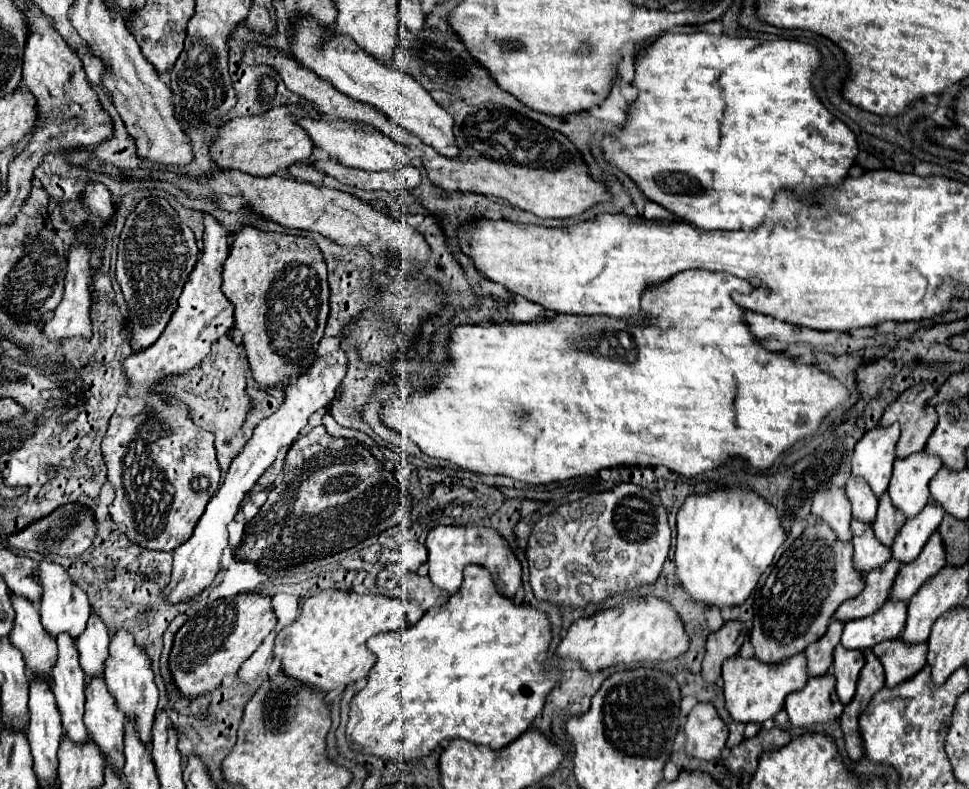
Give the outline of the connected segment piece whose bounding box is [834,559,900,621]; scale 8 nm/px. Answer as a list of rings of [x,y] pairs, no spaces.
[[[890,559],[884,567],[876,567],[876,571],[870,571],[864,577],[866,579],[864,591],[844,601],[834,613],[834,619],[852,621],[852,619],[862,619],[872,615],[890,597],[890,589],[898,569],[900,569],[900,563],[896,563],[896,559]]]

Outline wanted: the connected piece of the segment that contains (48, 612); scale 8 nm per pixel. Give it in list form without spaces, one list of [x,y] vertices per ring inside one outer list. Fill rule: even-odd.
[[[42,561],[38,565],[40,569],[40,587],[42,587],[42,599],[40,599],[40,615],[42,615],[42,625],[50,635],[58,633],[70,633],[74,639],[86,629],[86,621],[90,615],[90,603],[88,595],[72,583],[68,571],[52,561]]]

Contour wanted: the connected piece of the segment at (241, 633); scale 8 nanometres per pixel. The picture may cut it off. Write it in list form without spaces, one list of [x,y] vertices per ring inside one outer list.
[[[238,593],[206,603],[176,633],[170,653],[170,671],[184,697],[210,693],[226,675],[236,675],[240,665],[260,647],[264,637],[276,627],[276,615],[268,595]]]

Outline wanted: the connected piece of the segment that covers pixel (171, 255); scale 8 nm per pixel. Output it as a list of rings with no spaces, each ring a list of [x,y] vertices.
[[[146,197],[128,215],[118,241],[116,279],[130,309],[128,323],[134,325],[130,339],[134,351],[150,347],[162,335],[196,259],[198,247],[194,233],[178,219],[176,211],[164,197]]]

